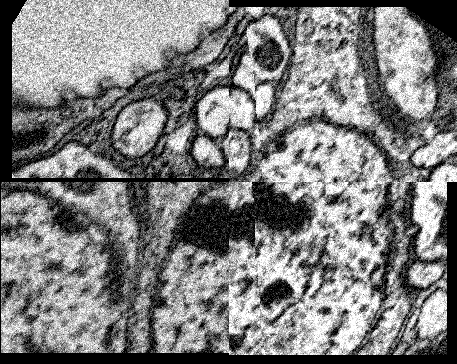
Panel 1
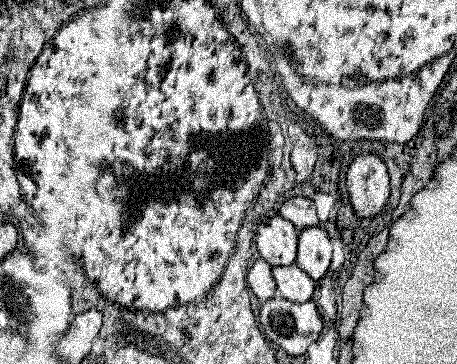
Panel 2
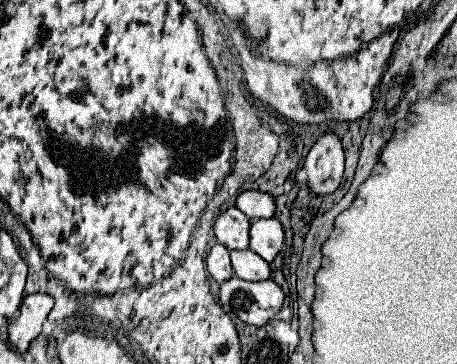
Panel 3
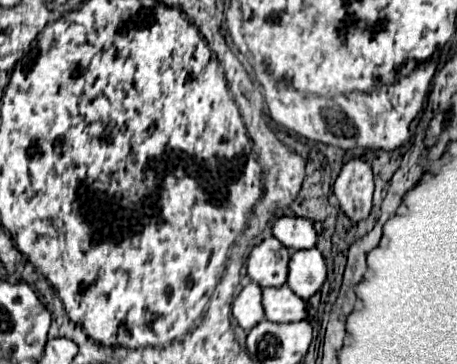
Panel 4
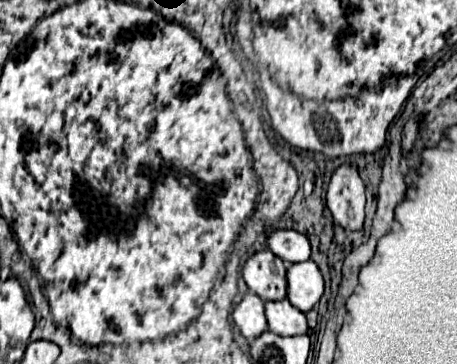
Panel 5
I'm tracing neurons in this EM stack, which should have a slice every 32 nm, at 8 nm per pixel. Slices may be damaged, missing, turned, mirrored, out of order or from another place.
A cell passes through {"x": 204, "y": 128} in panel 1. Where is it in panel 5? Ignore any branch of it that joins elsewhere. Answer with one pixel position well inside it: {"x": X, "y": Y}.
{"x": 306, "y": 284}

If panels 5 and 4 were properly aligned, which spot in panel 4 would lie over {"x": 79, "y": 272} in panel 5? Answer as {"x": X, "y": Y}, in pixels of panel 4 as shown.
{"x": 87, "y": 276}

